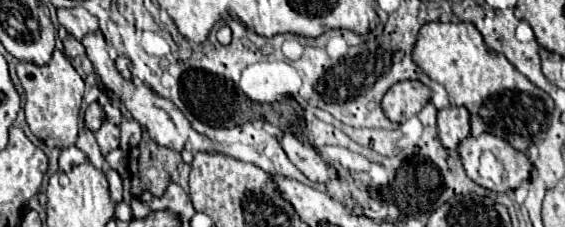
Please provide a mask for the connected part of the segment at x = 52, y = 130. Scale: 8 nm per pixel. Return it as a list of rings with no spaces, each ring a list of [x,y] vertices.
[[[55,50],[47,66],[19,62],[17,76],[25,88],[25,116],[35,138],[39,138],[49,148],[61,150],[73,146],[79,130],[79,110],[85,84],[71,62],[59,50]]]

